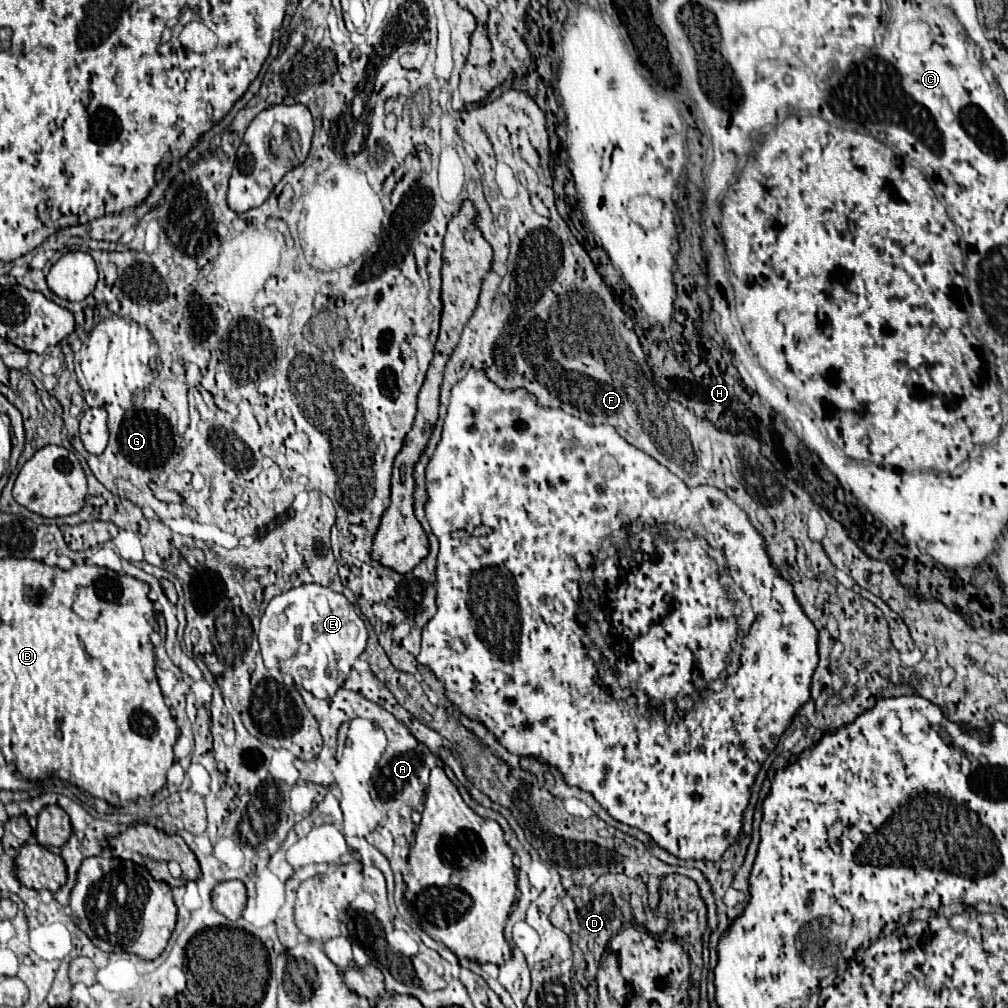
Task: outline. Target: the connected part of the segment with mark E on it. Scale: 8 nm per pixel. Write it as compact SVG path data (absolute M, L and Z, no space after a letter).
M301 585L273 597L261 617L259 645L265 667L289 673L299 687L307 689L319 699L335 695L335 691L347 679L353 661L365 651L365 643L367 643L367 629L363 619L355 613L353 603L349 603L343 593L335 593L323 585Z

